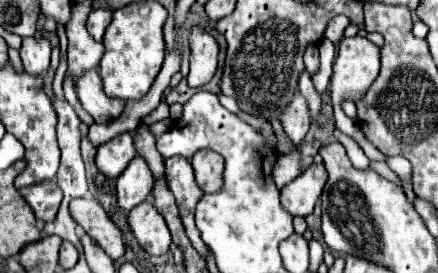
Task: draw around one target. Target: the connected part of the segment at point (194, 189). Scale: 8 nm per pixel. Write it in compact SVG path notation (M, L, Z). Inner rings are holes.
M180 155L166 159L166 179L168 179L170 191L176 197L176 205L180 209L180 217L182 217L182 223L186 227L186 235L188 235L190 243L194 245L194 249L200 255L206 255L208 247L202 241L202 237L198 235L198 229L194 225L194 209L196 209L198 199L204 193L194 181L194 171L192 171L190 161L180 157Z

